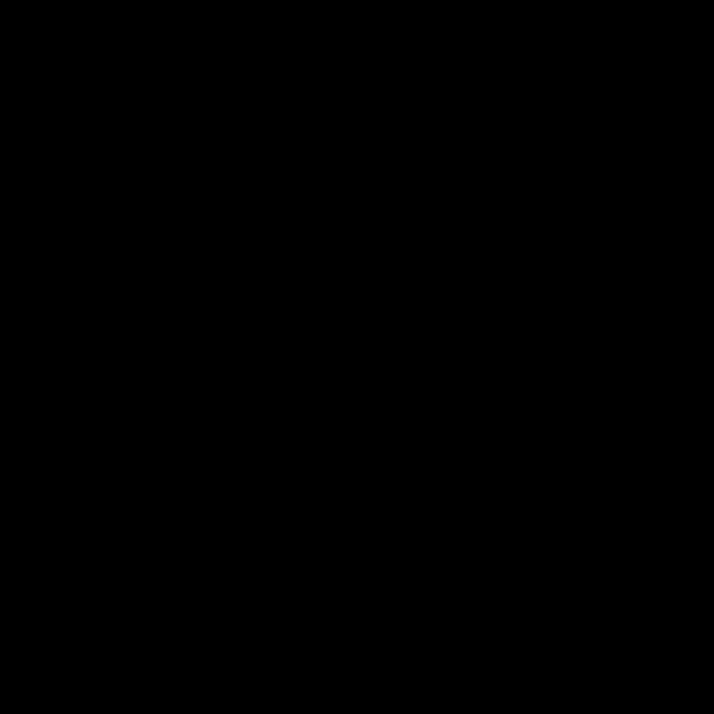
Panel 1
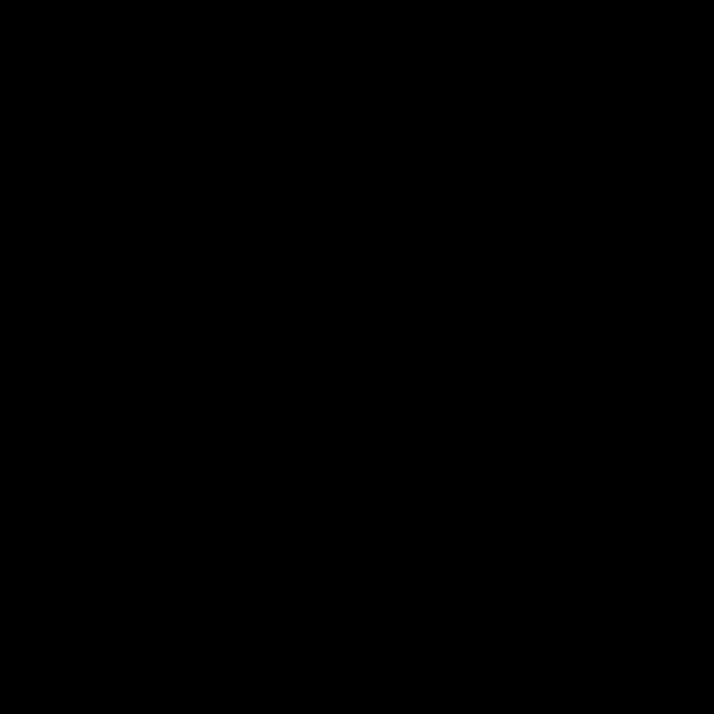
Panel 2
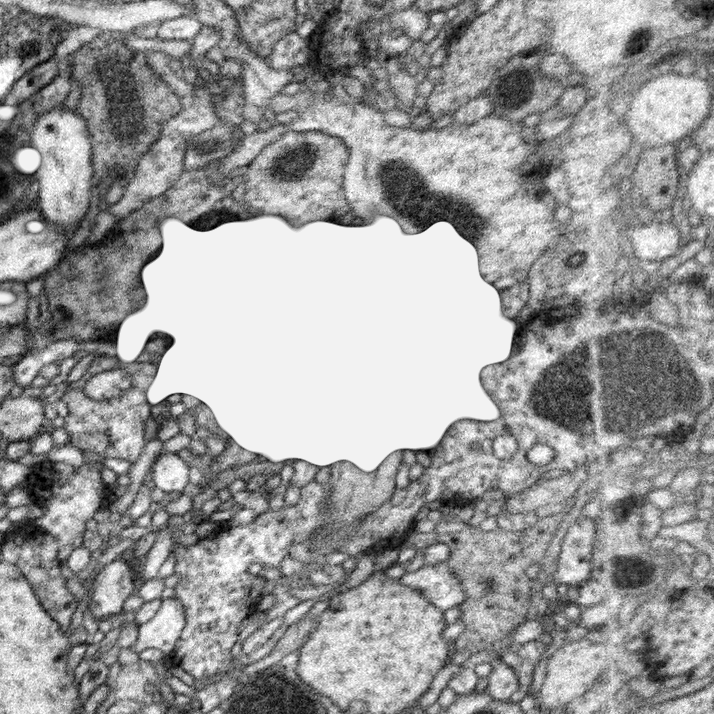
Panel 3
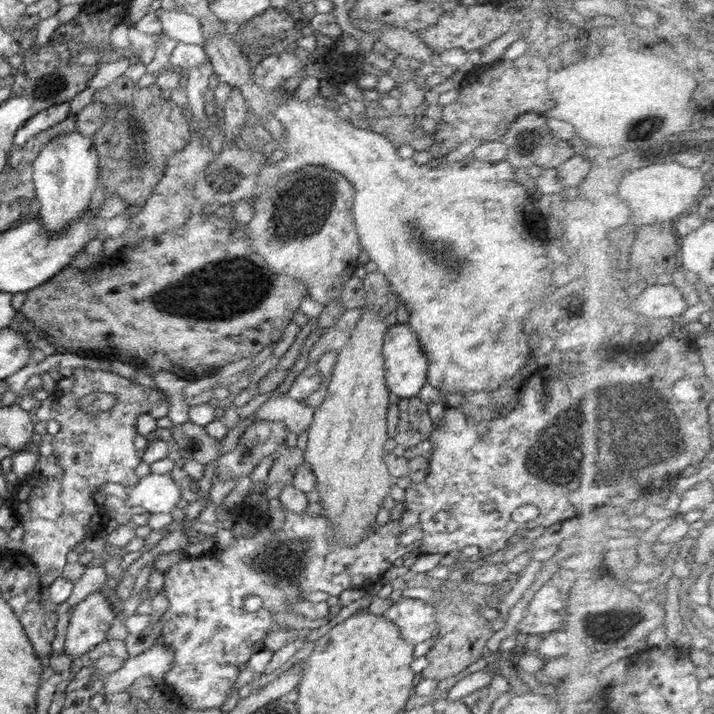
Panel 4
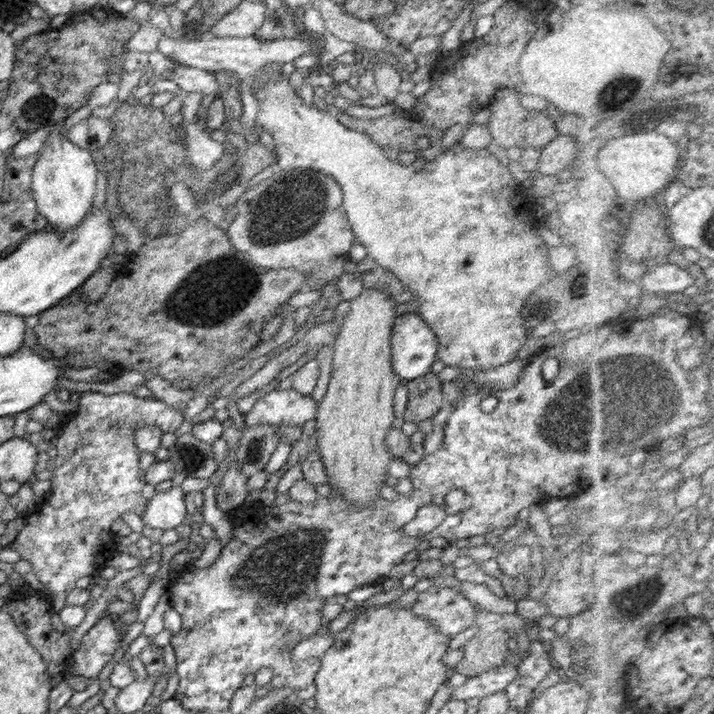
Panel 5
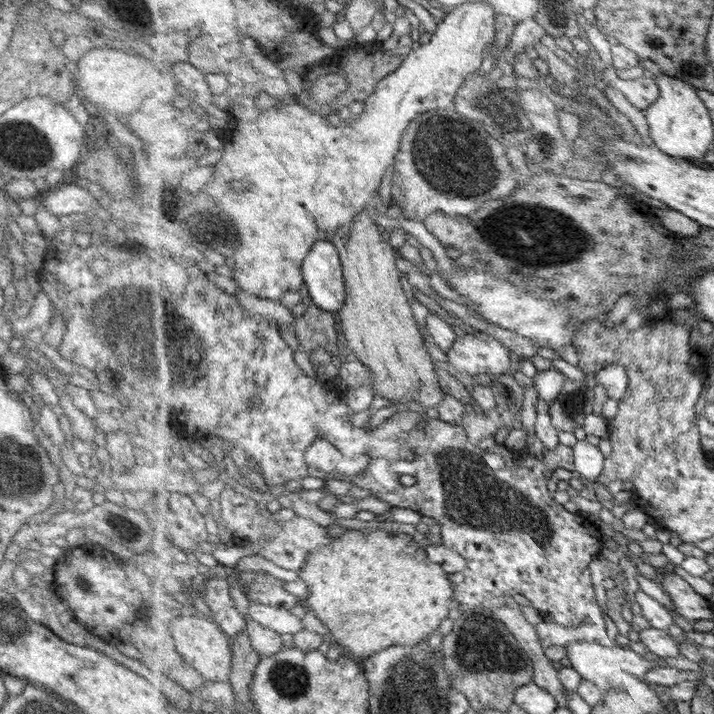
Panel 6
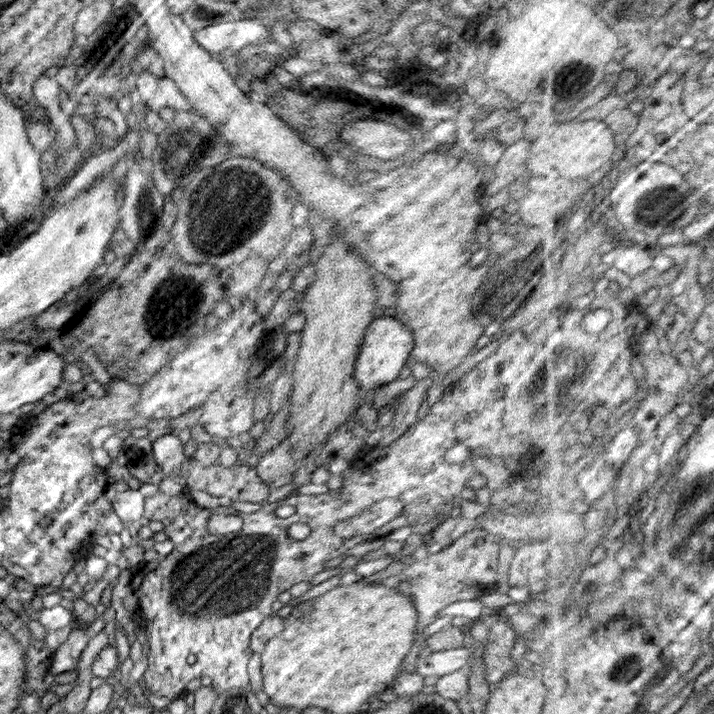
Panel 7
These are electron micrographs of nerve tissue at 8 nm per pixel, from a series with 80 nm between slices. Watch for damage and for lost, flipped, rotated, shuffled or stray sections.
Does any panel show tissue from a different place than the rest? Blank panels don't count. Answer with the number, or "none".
none

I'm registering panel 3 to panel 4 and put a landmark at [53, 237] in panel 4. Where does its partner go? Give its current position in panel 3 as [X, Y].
[61, 213]

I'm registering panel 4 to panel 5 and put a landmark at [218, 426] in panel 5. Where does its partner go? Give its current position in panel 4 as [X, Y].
[214, 416]

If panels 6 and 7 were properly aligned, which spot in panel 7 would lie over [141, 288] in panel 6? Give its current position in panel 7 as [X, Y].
[563, 343]

